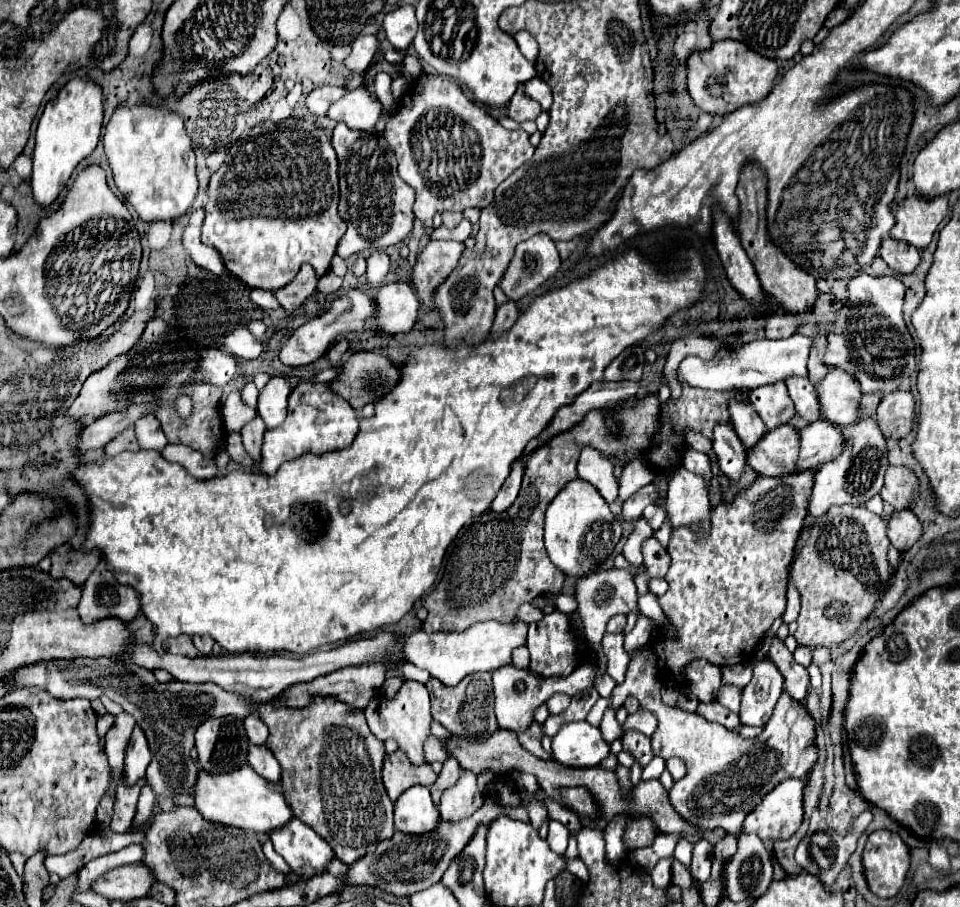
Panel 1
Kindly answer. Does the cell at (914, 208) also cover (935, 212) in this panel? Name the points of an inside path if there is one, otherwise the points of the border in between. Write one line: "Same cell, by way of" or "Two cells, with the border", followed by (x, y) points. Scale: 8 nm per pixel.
Same cell, by way of (924, 217)

